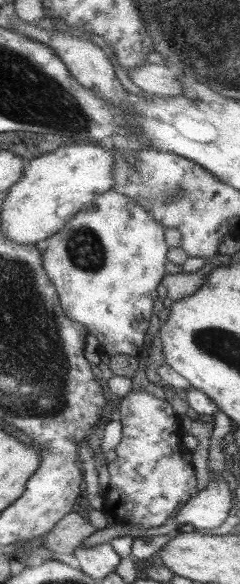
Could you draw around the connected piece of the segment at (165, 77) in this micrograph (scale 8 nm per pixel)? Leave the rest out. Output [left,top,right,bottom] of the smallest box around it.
[127,63,184,96]

